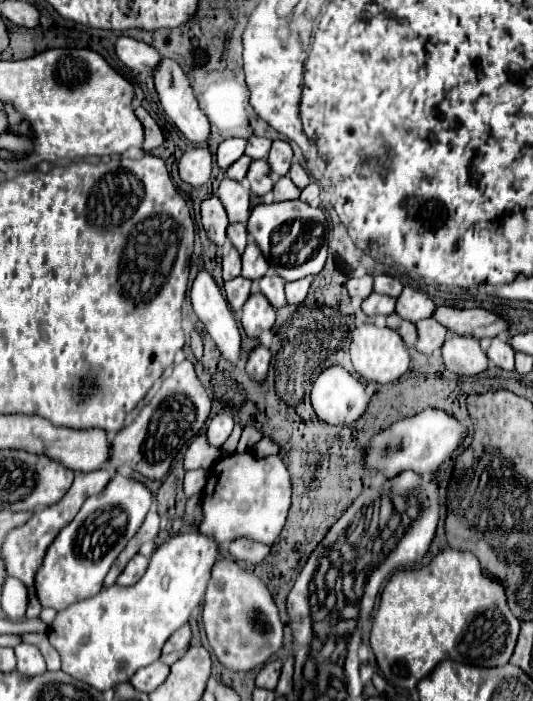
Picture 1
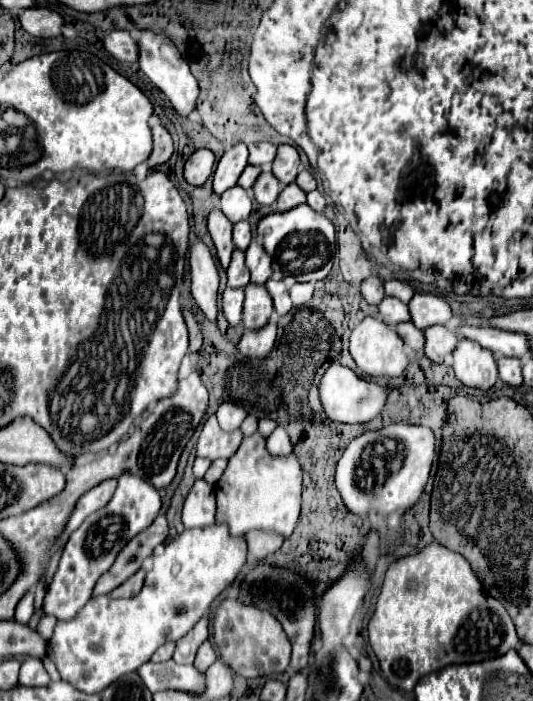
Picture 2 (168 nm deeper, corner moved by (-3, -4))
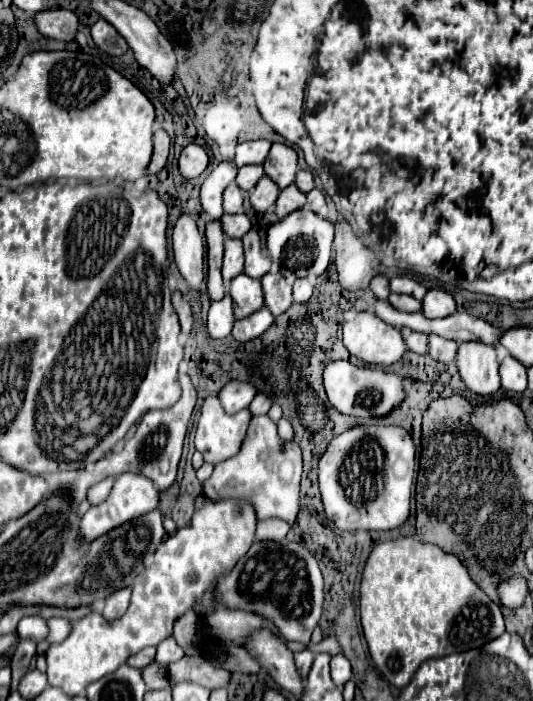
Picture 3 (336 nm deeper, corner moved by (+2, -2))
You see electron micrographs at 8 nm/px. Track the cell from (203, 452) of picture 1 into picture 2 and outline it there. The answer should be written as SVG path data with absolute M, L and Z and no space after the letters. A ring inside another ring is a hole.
M209 415L197 441L197 457L207 457L211 461L229 459L231 455L235 455L241 441L243 441L241 429L227 433L219 427L215 415Z

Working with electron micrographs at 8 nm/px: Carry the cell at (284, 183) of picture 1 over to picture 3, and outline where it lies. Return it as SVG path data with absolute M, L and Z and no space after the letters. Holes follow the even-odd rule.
M294 183L288 185L286 189L280 191L278 201L276 201L276 215L278 215L278 219L282 219L288 213L304 207L304 203L306 203L306 195Z

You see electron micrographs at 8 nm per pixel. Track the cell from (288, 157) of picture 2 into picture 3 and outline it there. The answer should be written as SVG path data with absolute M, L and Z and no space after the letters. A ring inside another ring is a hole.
M274 143L268 159L264 161L264 171L266 175L280 187L288 187L294 177L296 177L296 167L298 167L298 155L290 145L284 143Z

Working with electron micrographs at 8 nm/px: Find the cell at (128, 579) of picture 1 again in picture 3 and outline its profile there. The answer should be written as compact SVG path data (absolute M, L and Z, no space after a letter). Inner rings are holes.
M124 587L124 589L118 589L118 591L114 591L112 595L106 597L104 609L102 609L106 619L116 619L116 617L120 617L128 609L130 591L132 591L132 587Z

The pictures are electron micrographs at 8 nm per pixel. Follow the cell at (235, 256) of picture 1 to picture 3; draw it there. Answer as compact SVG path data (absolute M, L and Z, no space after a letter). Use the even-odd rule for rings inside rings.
M226 239L226 251L224 251L224 267L222 267L222 277L224 285L228 289L228 283L242 273L244 265L244 255L242 255L242 241L240 239Z

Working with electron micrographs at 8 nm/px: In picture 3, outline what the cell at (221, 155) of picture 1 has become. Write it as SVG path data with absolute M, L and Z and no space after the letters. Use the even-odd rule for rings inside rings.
M226 159L214 165L212 173L204 179L200 201L202 201L202 209L210 215L210 219L222 217L222 191L236 179L236 171L238 169L232 163L232 159Z

